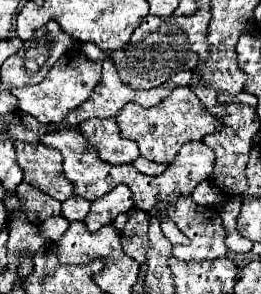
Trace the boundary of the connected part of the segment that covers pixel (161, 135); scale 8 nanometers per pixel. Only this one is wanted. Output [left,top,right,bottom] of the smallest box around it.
[117,86,221,164]

